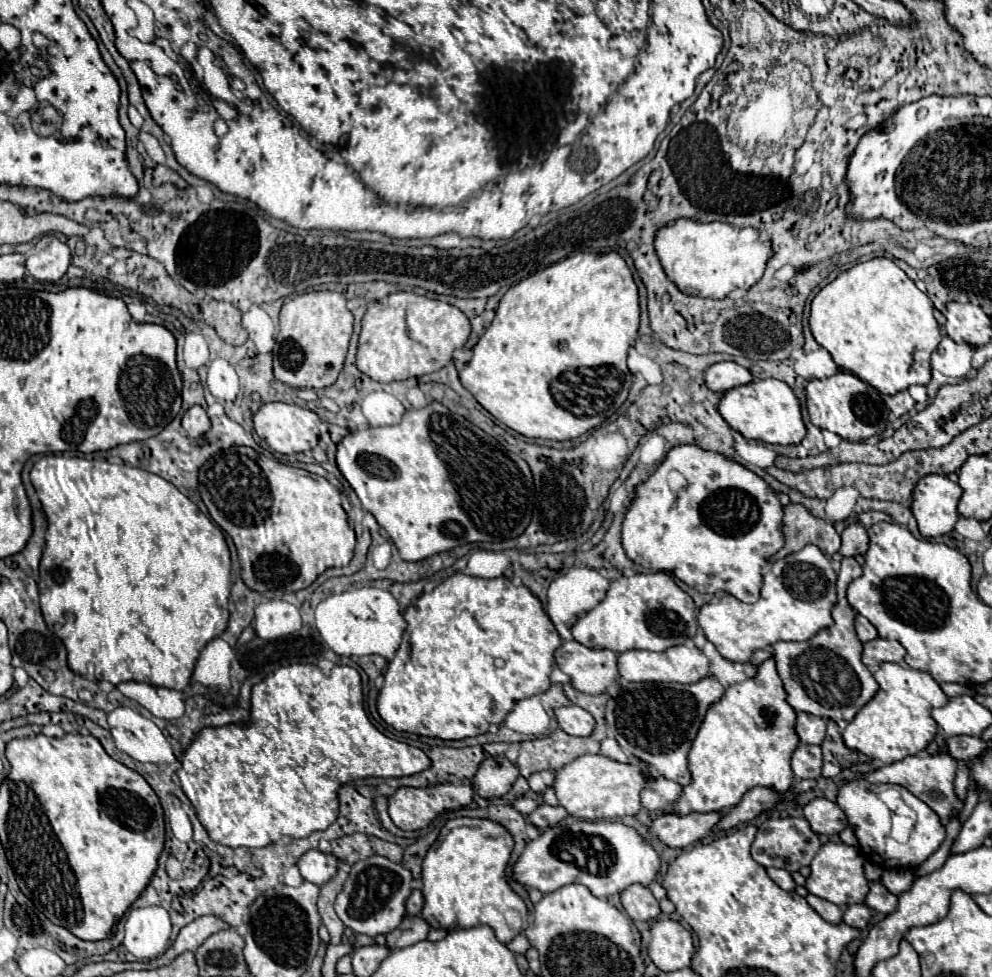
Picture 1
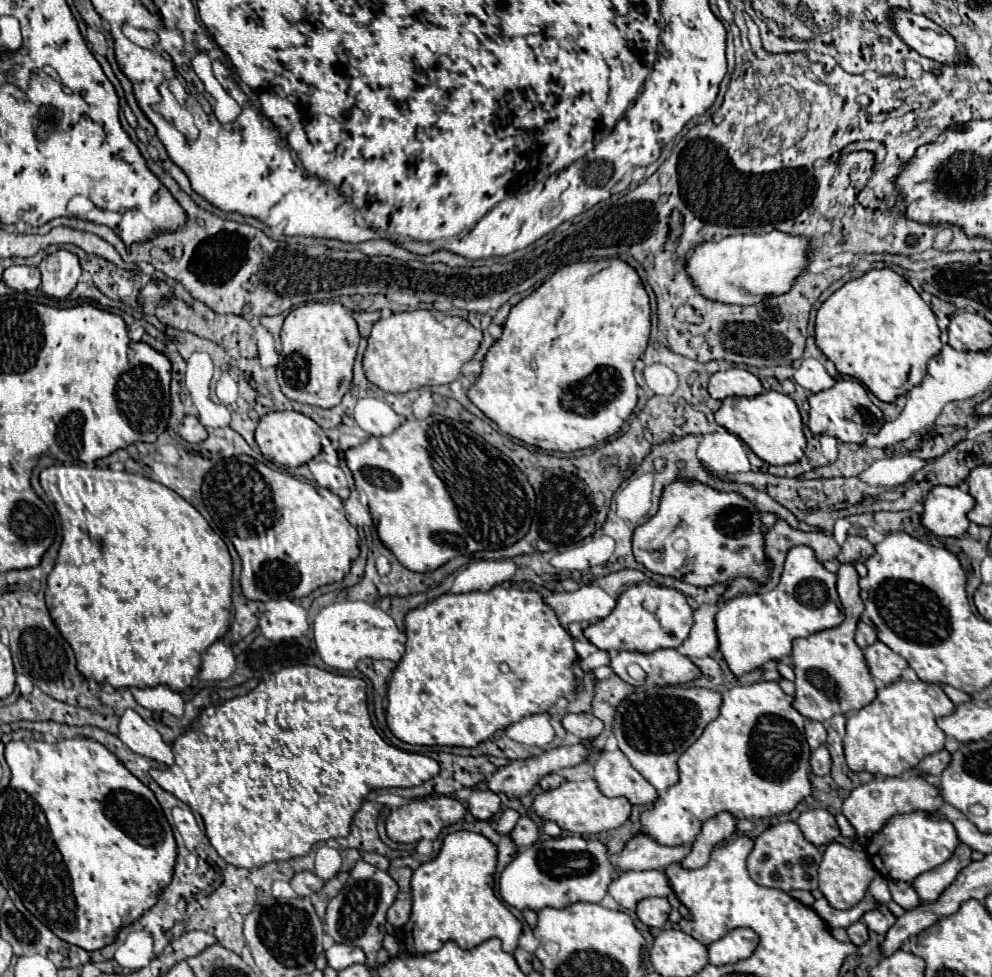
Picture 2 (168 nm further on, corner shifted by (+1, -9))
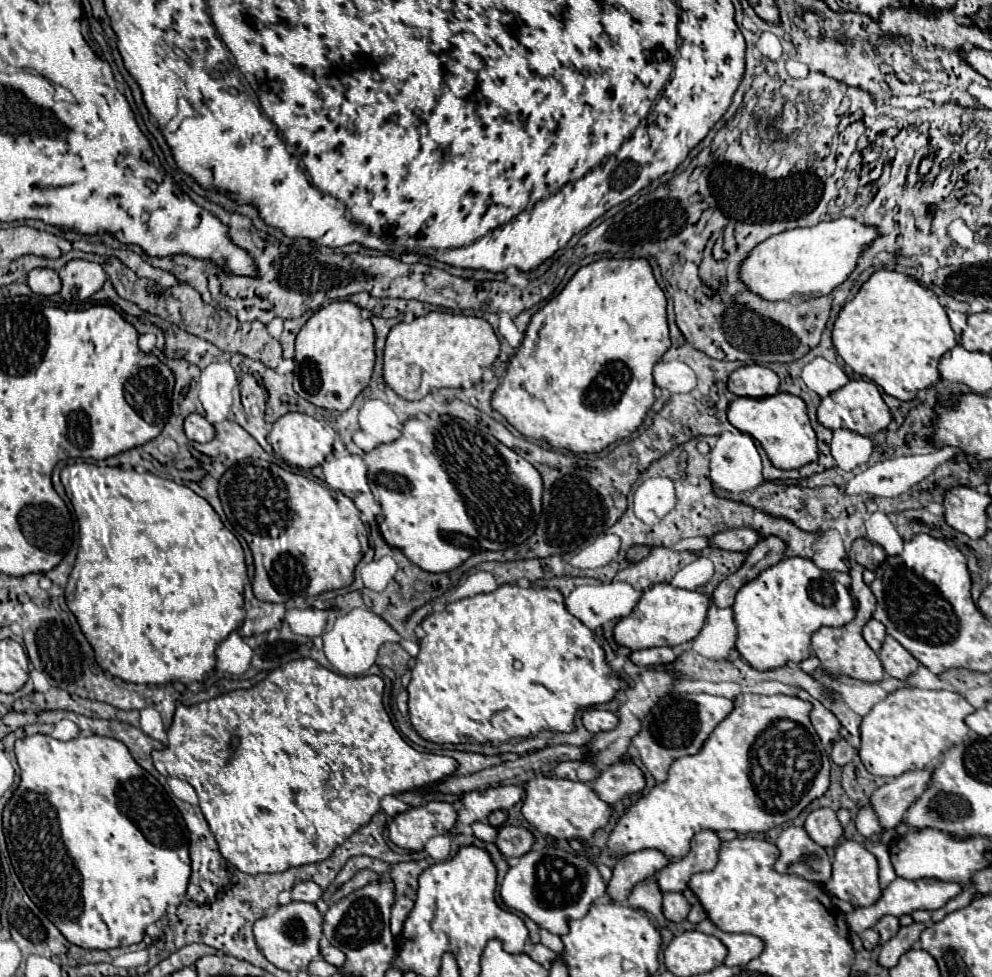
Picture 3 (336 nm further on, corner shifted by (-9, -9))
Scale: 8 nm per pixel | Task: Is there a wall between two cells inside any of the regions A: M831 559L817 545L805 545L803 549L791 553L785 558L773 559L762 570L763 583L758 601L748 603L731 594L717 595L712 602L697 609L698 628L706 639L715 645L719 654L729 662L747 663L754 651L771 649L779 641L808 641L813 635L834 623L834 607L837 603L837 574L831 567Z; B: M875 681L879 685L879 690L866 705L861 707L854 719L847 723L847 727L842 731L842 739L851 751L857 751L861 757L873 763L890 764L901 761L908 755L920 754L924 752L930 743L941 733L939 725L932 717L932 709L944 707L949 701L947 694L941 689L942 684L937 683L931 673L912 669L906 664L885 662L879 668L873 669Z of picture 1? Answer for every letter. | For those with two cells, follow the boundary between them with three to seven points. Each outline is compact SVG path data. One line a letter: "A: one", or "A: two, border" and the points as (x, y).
A: one
B: one

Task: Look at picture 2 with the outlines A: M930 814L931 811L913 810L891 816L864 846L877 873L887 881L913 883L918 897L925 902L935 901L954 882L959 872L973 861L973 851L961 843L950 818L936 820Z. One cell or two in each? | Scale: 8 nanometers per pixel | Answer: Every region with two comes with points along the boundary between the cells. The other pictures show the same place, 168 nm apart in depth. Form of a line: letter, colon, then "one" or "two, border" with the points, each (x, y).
A: two, border (960, 842), (945, 861), (932, 869), (924, 871), (913, 882)

